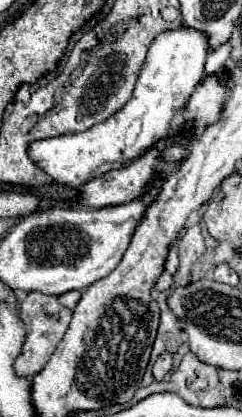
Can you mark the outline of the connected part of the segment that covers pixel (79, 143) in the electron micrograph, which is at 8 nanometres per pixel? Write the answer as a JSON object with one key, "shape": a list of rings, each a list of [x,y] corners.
{"shape":[[[178,27],[156,35],[148,49],[130,101],[104,123],[90,127],[84,133],[68,133],[50,139],[38,139],[28,145],[30,159],[48,173],[56,183],[80,187],[86,181],[108,171],[128,167],[136,157],[144,155],[156,141],[170,133],[170,119],[186,105],[194,87],[206,75],[204,63],[210,45],[206,33]]]}

